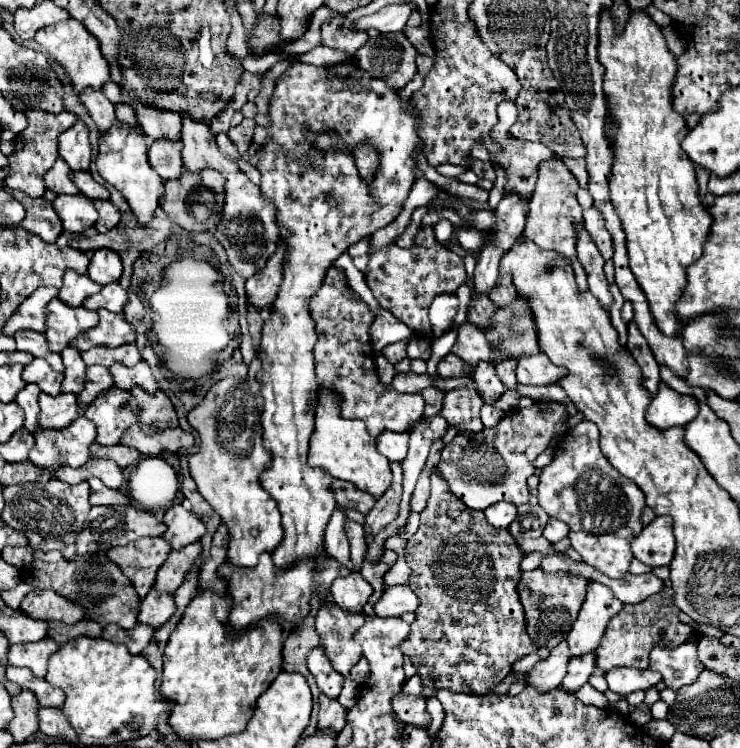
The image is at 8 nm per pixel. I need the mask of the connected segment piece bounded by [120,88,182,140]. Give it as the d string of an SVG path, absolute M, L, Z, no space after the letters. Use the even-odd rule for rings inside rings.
M120 88L120 96L122 96L124 104L130 104L134 108L136 120L150 140L156 140L156 138L178 140L180 126L182 126L182 116L178 112L148 106L144 102L136 102L136 98L130 96L128 90L124 90L124 88Z

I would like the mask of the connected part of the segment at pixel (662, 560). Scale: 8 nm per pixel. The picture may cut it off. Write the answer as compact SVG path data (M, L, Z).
M656 516L632 542L634 556L648 566L668 566L674 558L672 518Z

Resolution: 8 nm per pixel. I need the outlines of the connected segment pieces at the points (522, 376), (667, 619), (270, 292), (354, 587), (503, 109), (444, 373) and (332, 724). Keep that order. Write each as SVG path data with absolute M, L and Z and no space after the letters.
M544 352L518 360L518 382L520 384L550 384L550 382L558 382L564 374L566 370L552 364Z
M666 586L658 594L646 598L640 604L626 604L608 624L606 634L596 648L596 666L602 672L608 672L614 666L636 666L636 668L648 668L648 652L656 644L666 646L678 646L682 644L690 634L692 628L688 624L682 624L678 618L680 610L674 604L672 588Z
M278 244L276 252L266 260L266 266L246 280L246 292L250 296L250 304L254 304L256 308L264 308L274 302L276 290L280 286L280 262L282 260L284 260L284 246Z
M350 572L348 576L336 578L330 586L334 602L348 612L362 612L362 606L374 592L372 586L362 578L360 572Z
M502 102L502 104L498 106L498 118L500 118L498 124L514 124L516 118L518 118L516 104L514 104L514 102Z
M448 354L440 360L438 364L438 374L442 378L454 378L454 376L472 376L474 374L474 366L464 362L462 358L454 356L454 354Z
M320 694L320 712L318 712L318 728L332 728L334 732L340 732L346 724L346 708L326 694Z

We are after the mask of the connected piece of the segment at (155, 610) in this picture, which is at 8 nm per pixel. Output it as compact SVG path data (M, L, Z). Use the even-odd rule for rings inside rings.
M150 590L148 596L142 600L140 604L142 612L138 614L138 620L152 626L152 628L160 628L176 610L174 604L174 596L172 594L164 594L158 590Z

